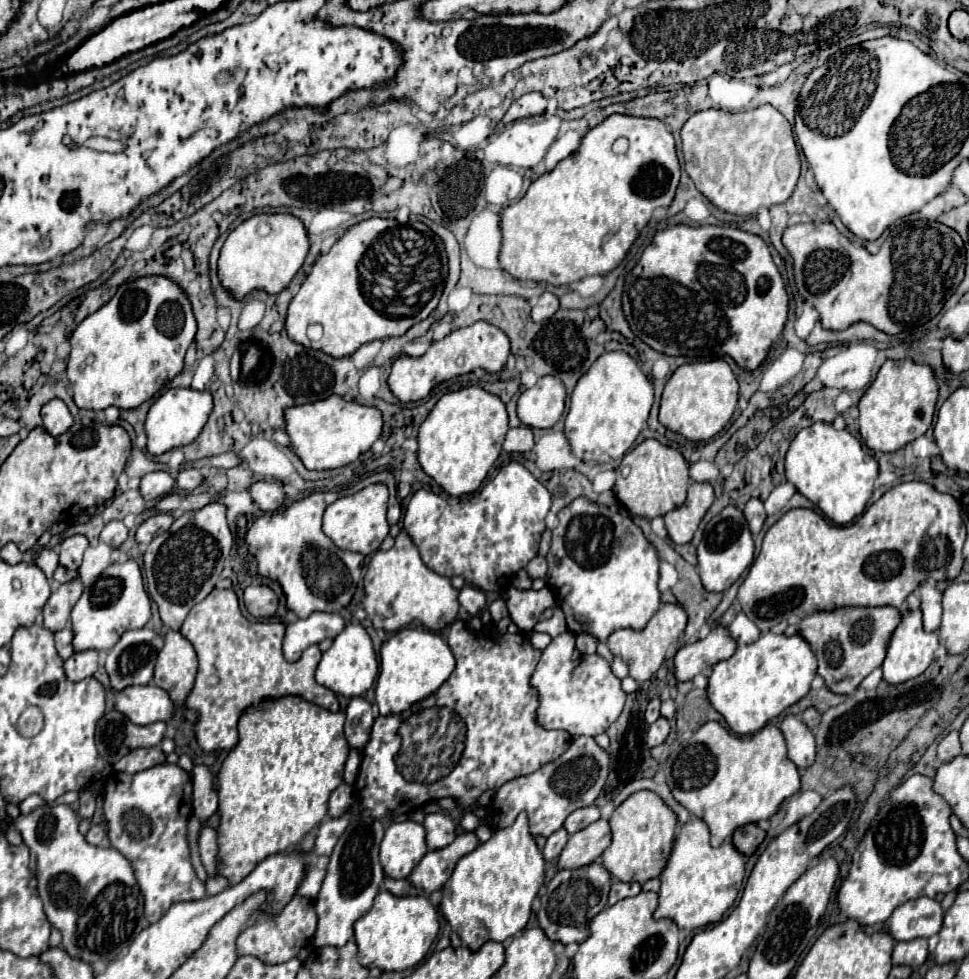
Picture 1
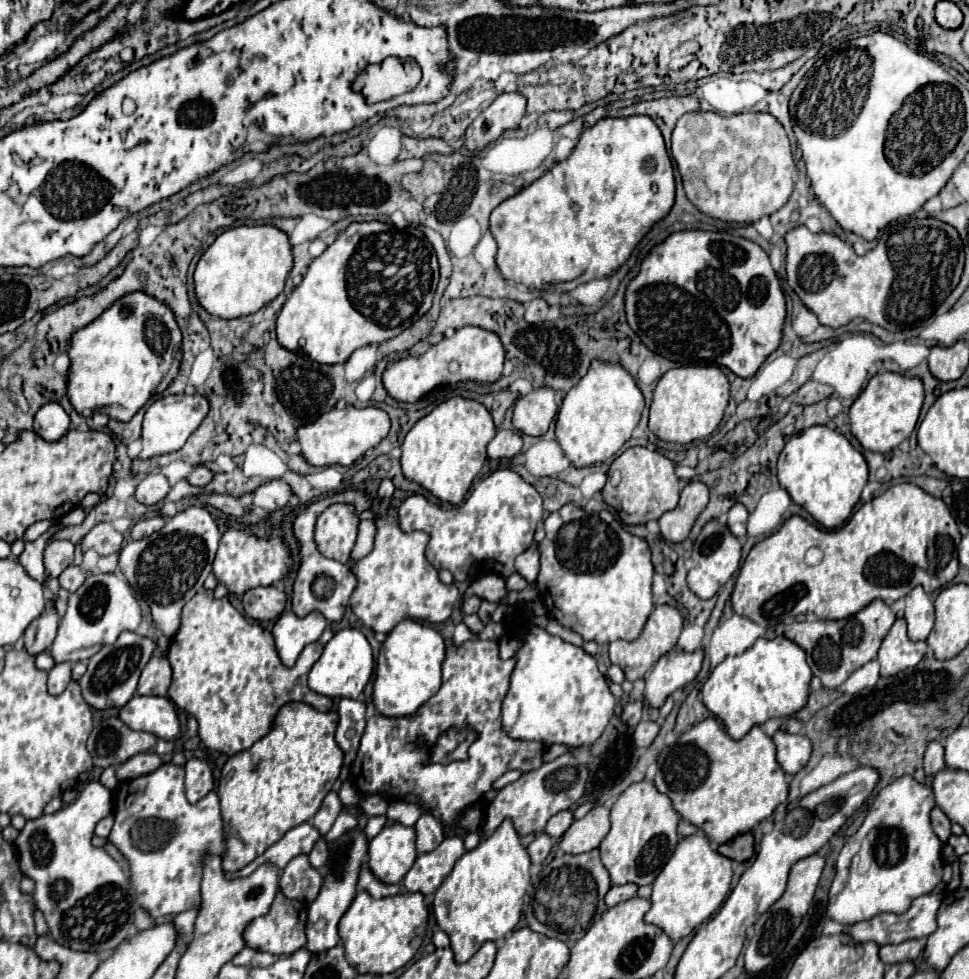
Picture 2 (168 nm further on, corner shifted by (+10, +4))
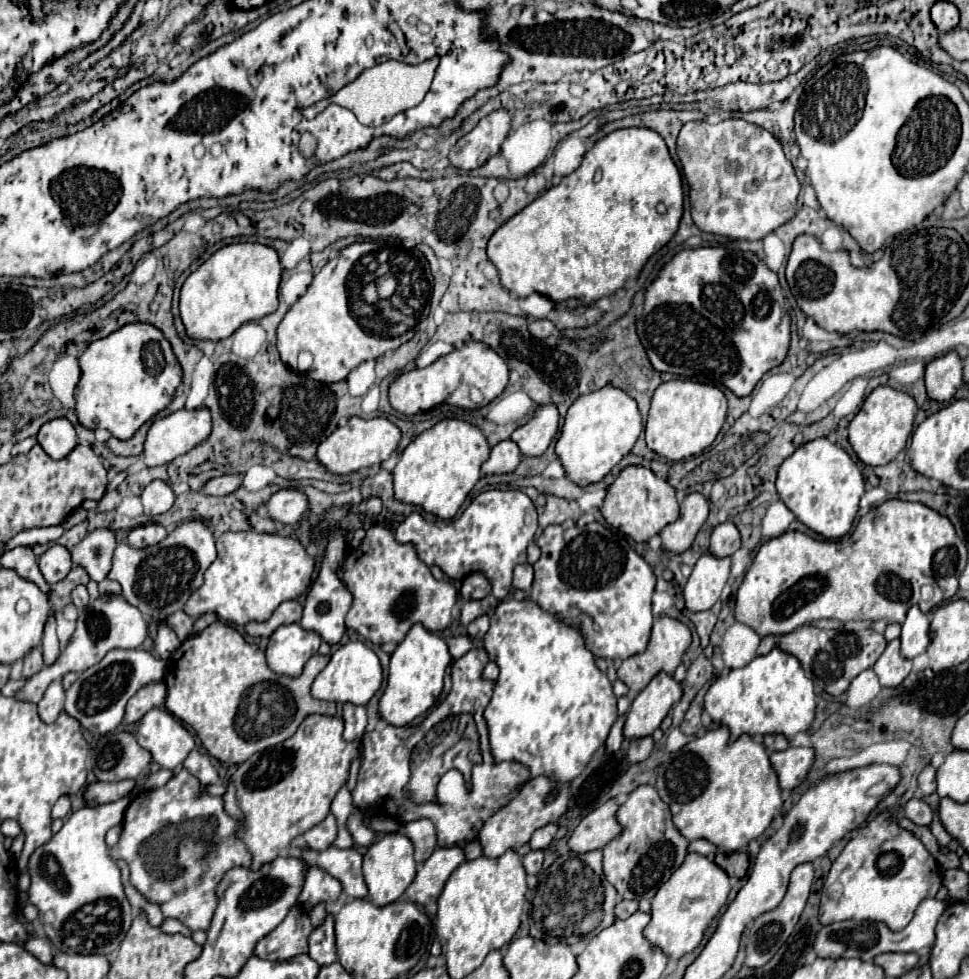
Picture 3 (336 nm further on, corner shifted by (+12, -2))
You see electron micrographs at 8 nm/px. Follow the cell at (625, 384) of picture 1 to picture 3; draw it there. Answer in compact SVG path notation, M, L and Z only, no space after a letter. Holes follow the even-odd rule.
M605 386L591 394L579 396L567 412L561 436L555 446L567 478L577 486L589 486L601 482L613 466L621 462L625 454L631 452L639 434L643 430L643 420L637 402L615 386Z

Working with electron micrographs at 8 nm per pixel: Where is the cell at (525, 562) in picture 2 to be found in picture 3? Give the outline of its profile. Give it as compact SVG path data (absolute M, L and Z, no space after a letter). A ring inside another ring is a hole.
M519 564L513 570L513 588L529 590L533 584L533 566L531 564Z

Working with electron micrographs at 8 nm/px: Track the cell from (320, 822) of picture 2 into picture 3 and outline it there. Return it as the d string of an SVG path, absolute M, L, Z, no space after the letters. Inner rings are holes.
M329 814L321 824L317 824L315 828L311 828L309 832L303 834L305 842L309 848L313 850L327 850L335 838L337 838L337 822L335 822L335 816Z

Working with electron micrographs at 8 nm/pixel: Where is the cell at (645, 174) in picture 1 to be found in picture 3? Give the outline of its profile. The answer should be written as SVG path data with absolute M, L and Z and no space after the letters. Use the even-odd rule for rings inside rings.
M623 128L623 130L615 130L611 134L607 134L605 138L601 138L583 158L581 166L565 176L561 180L559 186L553 186L549 188L545 194L541 194L535 202L531 202L527 208L523 208L519 214L515 214L511 220L507 220L489 240L489 246L487 246L487 256L489 260L495 264L495 268L499 270L499 276L501 276L501 284L513 292L515 296L519 298L527 298L531 296L531 292L537 292L541 296L547 296L549 300L553 302L565 302L565 300L571 300L571 298L577 298L577 300L587 300L587 302L595 302L603 296L611 296L615 294L619 288L625 286L625 282L629 278L637 278L639 272L643 270L645 262L657 252L661 250L677 232L679 228L679 222L681 222L681 216L683 216L683 180L681 180L681 172L677 168L677 164L673 162L673 158L669 156L669 150L667 150L667 144L663 142L663 138L659 138L659 134L655 134L653 130L643 130L643 128ZM663 202L665 208L667 208L667 214L659 214L657 212L657 204Z

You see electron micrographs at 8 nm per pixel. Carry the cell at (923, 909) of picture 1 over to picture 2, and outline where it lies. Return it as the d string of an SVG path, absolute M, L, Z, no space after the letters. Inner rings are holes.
M925 894L925 896L915 898L907 912L903 912L903 914L893 914L893 912L877 914L871 920L853 924L849 928L849 934L855 938L855 942L869 942L869 940L873 940L879 946L883 946L883 944L899 944L899 942L905 942L905 940L911 940L911 938L925 938L925 936L929 936L931 932L937 930L935 914L939 910L939 904L941 904L941 896Z

